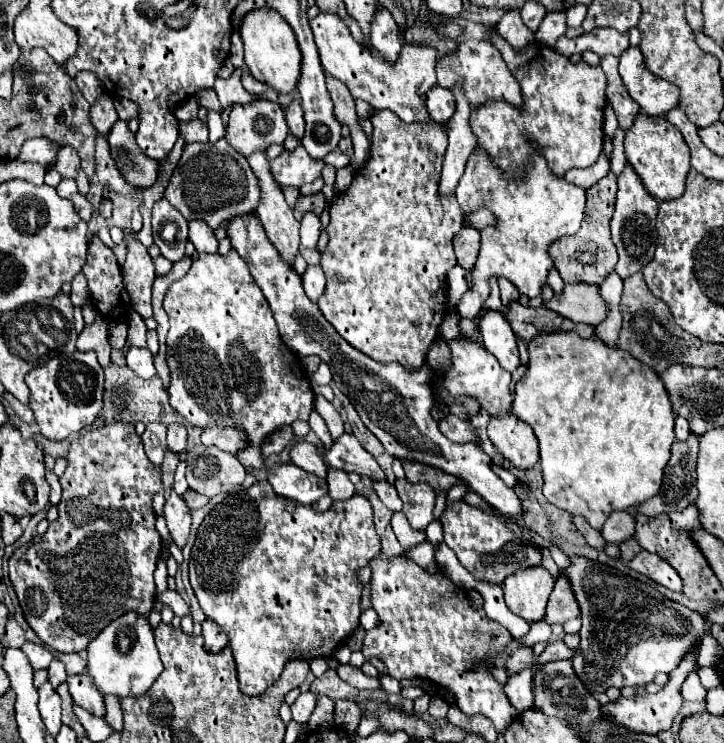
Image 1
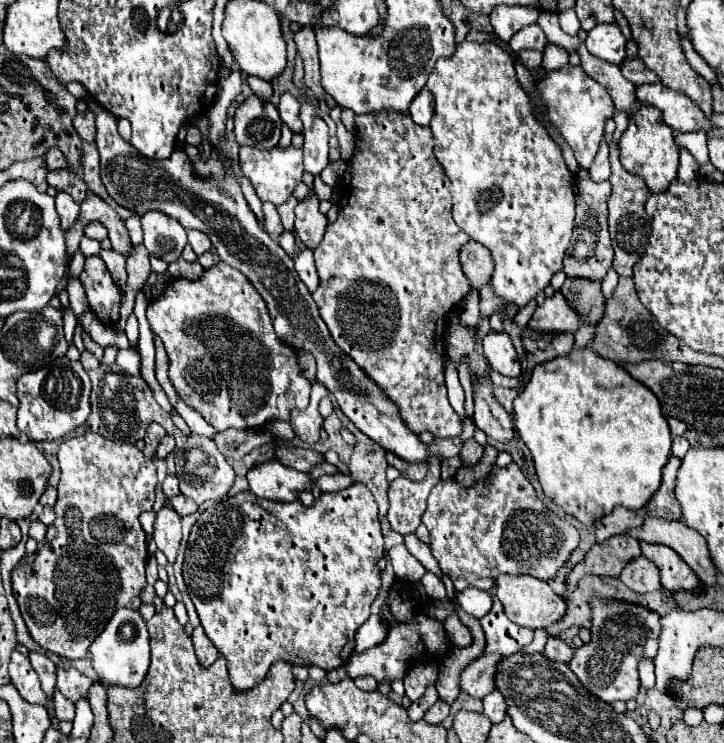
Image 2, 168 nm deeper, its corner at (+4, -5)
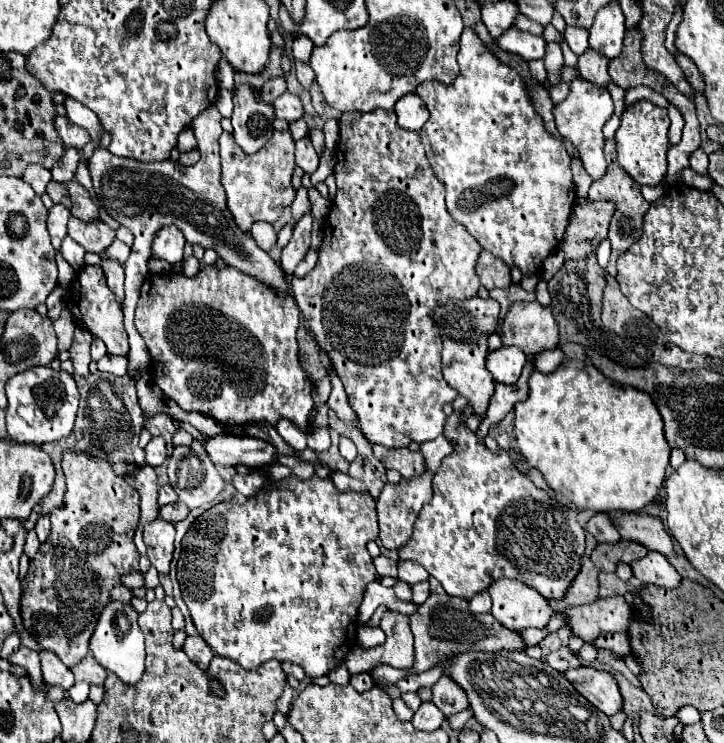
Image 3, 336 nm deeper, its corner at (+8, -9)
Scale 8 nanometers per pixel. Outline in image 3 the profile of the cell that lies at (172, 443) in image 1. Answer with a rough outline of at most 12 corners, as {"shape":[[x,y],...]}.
{"shape":[[151,438],[145,446],[145,462],[153,468],[167,460],[165,440]]}

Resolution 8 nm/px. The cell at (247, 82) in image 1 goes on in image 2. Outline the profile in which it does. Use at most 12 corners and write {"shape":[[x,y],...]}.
{"shape":[[247,76],[245,84],[261,100],[269,100],[273,86],[261,78]]}

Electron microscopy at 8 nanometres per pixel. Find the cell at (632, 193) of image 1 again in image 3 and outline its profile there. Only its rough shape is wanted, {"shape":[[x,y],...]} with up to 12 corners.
{"shape":[[615,138],[605,140],[607,176],[591,184],[591,201],[611,200],[609,226],[615,276],[619,258],[641,236],[649,202],[619,166]]}

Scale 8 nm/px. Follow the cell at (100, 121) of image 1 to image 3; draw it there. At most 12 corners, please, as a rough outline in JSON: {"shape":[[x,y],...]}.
{"shape":[[65,116],[55,118],[55,130],[65,146],[83,148],[87,130]]}

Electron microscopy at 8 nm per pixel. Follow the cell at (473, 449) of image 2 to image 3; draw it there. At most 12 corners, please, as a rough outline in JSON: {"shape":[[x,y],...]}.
{"shape":[[461,420],[399,560],[563,600],[585,530]]}

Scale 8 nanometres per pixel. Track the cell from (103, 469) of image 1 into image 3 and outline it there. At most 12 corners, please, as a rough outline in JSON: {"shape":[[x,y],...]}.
{"shape":[[67,450],[23,624],[67,668],[139,572],[139,494]]}

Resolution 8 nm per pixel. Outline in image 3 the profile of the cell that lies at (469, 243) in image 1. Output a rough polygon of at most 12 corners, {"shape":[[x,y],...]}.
{"shape":[[481,252],[477,270],[487,290],[511,286],[503,260]]}

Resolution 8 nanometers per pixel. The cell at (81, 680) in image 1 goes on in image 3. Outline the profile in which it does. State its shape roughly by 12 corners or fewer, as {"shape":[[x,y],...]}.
{"shape":[[41,650],[43,680],[63,690],[73,672],[51,650]]}

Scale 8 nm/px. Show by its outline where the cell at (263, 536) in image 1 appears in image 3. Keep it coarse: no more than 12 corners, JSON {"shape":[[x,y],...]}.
{"shape":[[297,476],[203,512],[183,600],[307,676],[357,642],[371,494]]}

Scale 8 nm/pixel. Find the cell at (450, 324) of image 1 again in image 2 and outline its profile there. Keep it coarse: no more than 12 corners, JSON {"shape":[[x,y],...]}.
{"shape":[[473,290],[459,322],[465,328],[479,324],[479,294]]}

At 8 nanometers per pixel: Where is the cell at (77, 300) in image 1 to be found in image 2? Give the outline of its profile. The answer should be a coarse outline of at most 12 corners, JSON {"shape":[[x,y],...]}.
{"shape":[[67,306],[63,310],[65,318],[65,338],[73,342],[73,332],[77,318]]}

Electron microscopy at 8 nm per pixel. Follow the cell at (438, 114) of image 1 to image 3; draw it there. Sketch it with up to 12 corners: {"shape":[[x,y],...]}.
{"shape":[[407,94],[395,104],[397,124],[421,130],[427,108],[417,94]]}

